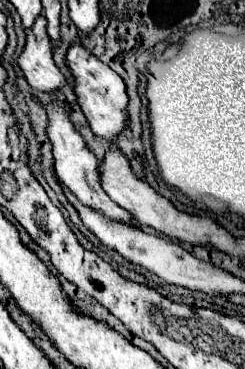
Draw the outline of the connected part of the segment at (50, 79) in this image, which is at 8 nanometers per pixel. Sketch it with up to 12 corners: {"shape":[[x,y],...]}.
{"shape":[[38,17],[18,59],[36,91],[62,91],[44,17]]}

